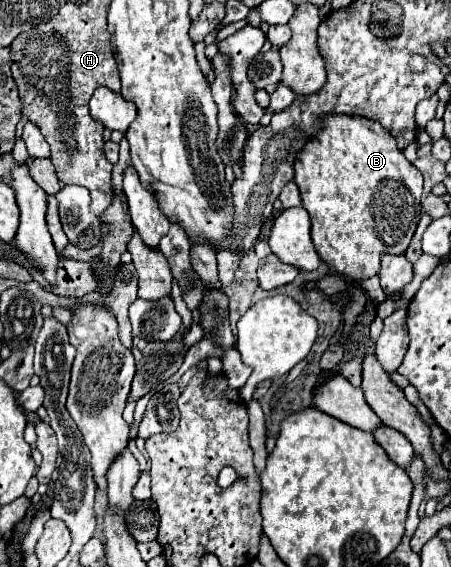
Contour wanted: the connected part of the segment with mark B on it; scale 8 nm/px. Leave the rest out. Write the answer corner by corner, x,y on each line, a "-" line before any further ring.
349,114
321,116
319,132
295,158
295,182
301,190
303,208
311,214
311,238
327,262
349,280
365,280
379,272
381,252
403,254
421,220
423,174
403,156
395,138
375,120

